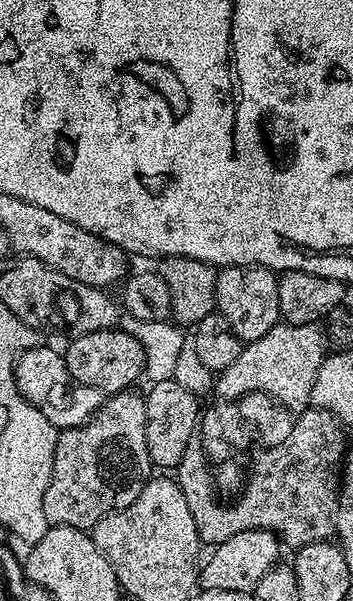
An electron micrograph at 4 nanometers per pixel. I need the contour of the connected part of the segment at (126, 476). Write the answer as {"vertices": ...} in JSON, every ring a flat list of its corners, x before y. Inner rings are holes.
{"vertices":[[129,389,119,395,109,395,81,427,65,427,57,434,54,449,54,469,50,485,46,489,44,508,46,521,57,527,78,527,91,529,102,517,111,511,121,511,142,493,154,471,154,464,148,456,146,445,146,405,143,394,135,395]]}

